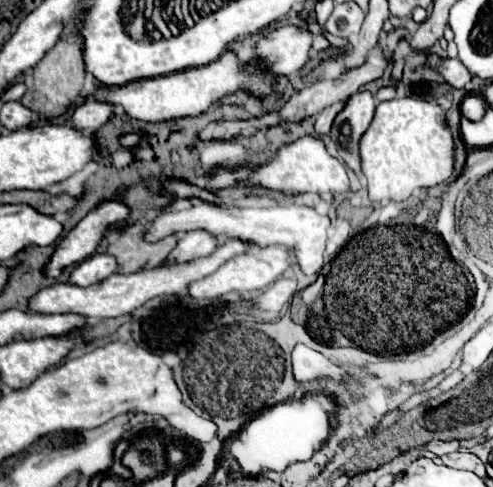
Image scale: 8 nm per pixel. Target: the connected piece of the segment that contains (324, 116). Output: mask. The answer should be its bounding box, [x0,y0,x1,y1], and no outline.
[315,102,345,136]

